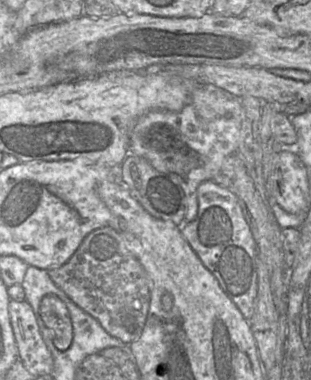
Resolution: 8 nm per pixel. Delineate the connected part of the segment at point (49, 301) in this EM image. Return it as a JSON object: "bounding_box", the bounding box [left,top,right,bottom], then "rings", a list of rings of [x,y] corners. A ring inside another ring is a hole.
{"bounding_box":[40,295,73,350],"rings":[[[47,295],[40,302],[40,314],[46,327],[54,333],[54,345],[67,350],[73,340],[73,327],[68,308],[55,295]]]}

